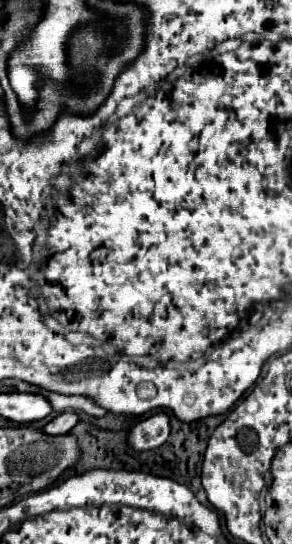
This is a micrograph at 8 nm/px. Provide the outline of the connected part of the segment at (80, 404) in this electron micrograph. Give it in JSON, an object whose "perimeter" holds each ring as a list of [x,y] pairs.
{"perimeter":[[[47,391],[43,395],[53,403],[55,411],[81,411],[93,417],[101,417],[107,413],[105,407],[93,403],[93,399],[85,399],[83,395],[61,395],[57,391]]]}

